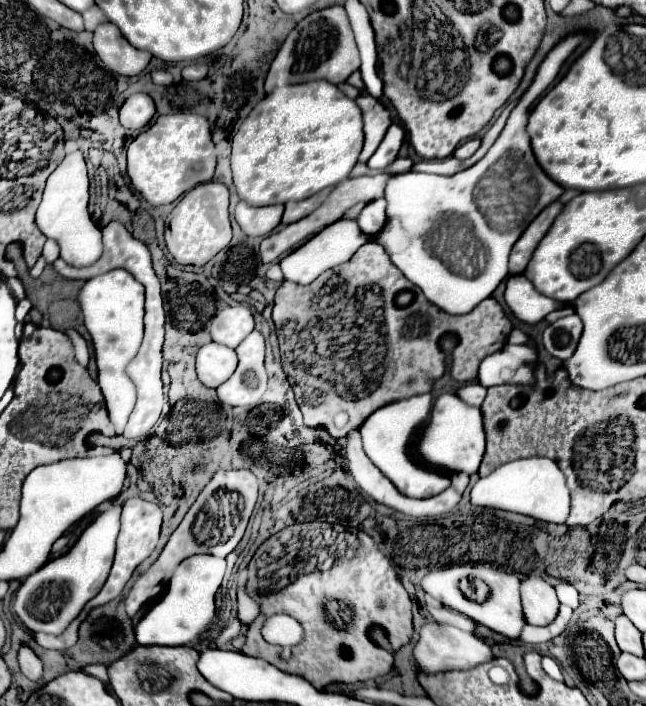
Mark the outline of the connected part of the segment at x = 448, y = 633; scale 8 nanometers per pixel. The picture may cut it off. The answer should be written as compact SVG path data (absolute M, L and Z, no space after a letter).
M428 623L420 629L420 639L412 651L412 663L416 667L416 673L426 673L426 675L440 671L454 671L454 669L472 669L490 659L492 659L492 649L484 639L476 637L474 633L466 633L462 629L438 623Z

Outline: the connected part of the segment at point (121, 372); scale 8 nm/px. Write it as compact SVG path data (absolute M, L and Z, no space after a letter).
M112 269L86 281L78 295L84 325L92 337L94 359L98 367L98 383L102 387L110 419L116 427L116 435L122 435L136 401L136 389L126 373L126 365L136 357L142 343L142 317L144 317L144 285L138 283L126 269Z

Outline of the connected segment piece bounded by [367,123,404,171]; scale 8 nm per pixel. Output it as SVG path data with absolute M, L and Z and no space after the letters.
M392 123L380 143L380 149L370 157L367 166L376 171L382 171L388 163L392 163L398 157L400 148L404 143L404 127L398 123Z

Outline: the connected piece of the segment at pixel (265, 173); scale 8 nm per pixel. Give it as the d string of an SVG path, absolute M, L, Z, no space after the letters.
M328 81L276 87L240 123L232 139L236 193L250 205L302 201L346 179L362 151L362 111Z

